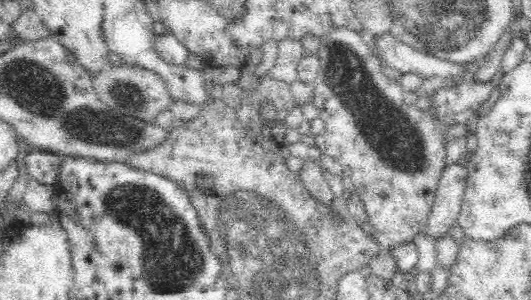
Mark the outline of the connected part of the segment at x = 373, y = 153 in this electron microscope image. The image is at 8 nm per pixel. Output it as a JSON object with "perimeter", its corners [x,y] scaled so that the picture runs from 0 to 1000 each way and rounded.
{"perimeter":[[[623,73],[599,120],[603,147],[603,233],[591,273],[593,320],[588,347],[612,403],[612,427],[591,457],[595,510],[616,513],[640,547],[648,583],[667,613],[680,660],[687,720],[699,750],[699,780],[712,797],[718,833],[702,857],[691,897],[699,910],[736,933],[746,900],[738,863],[725,843],[731,817],[776,803],[793,773],[793,753],[814,687],[827,587],[834,560],[834,440],[846,420],[827,417],[804,373],[787,373],[780,350],[757,340],[759,300],[751,273],[731,267],[714,230],[684,130],[685,113],[667,83]]]}

